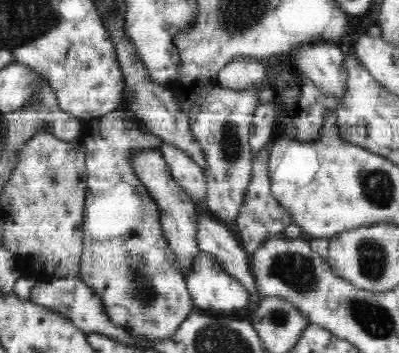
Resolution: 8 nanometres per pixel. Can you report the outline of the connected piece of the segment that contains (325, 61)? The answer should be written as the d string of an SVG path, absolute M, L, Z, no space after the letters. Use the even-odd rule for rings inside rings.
M325 40L305 42L299 48L292 49L289 56L296 71L311 79L323 95L344 98L347 84L347 71L343 67L345 54L337 43Z

